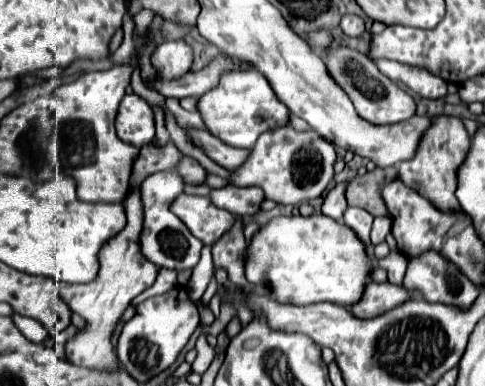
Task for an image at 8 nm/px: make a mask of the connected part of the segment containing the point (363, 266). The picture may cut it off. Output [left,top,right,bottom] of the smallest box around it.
[246,215,374,307]

